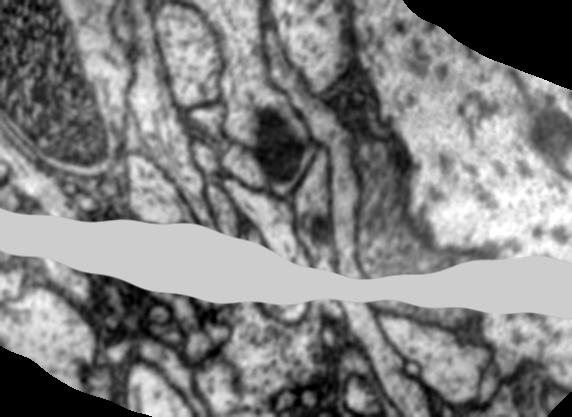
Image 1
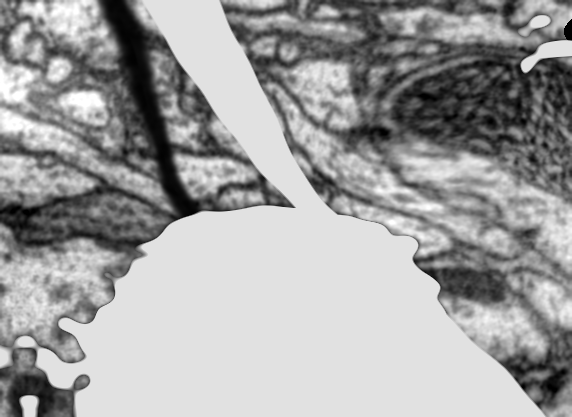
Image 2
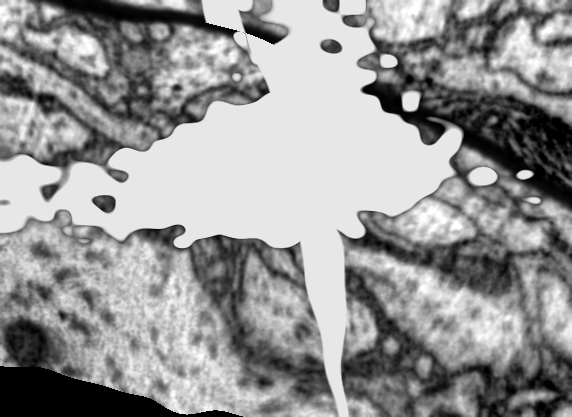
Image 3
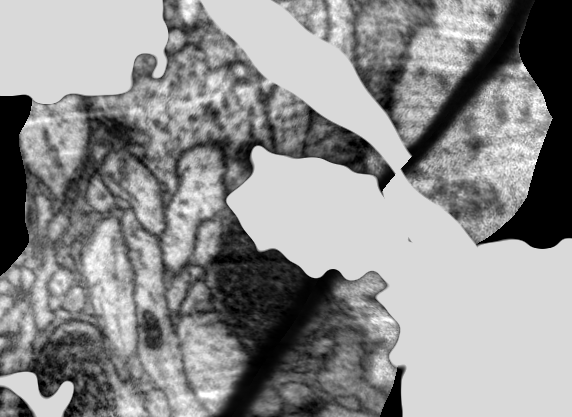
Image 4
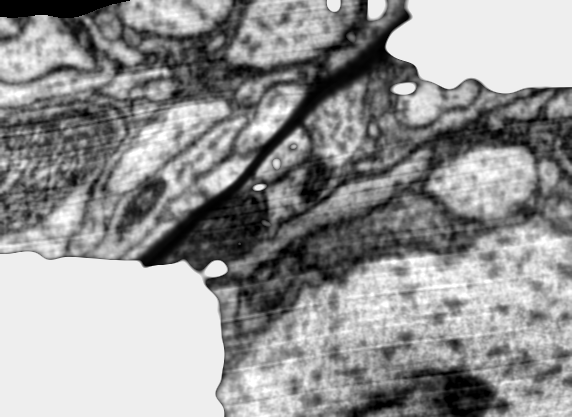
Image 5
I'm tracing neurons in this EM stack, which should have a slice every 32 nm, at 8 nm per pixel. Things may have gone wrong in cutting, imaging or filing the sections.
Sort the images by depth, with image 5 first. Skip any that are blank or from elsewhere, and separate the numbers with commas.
5, 4, 3, 2, 1

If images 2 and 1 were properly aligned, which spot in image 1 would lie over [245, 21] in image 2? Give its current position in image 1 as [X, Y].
[174, 367]

